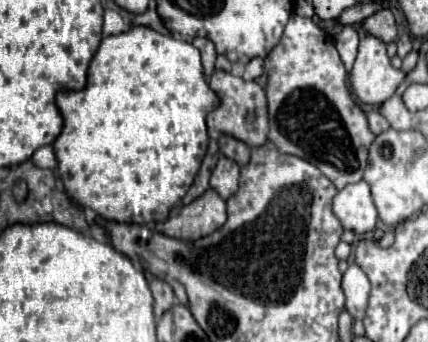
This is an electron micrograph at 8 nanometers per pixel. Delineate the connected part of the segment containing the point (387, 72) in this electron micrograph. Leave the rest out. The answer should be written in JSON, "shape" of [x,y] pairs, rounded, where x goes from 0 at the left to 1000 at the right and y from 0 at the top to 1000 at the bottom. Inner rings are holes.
{"shape":[[[879,108],[841,114],[836,167],[818,208],[822,272],[850,307],[888,307],[916,284],[916,266],[944,237],[944,213],[911,190],[902,126]]]}

